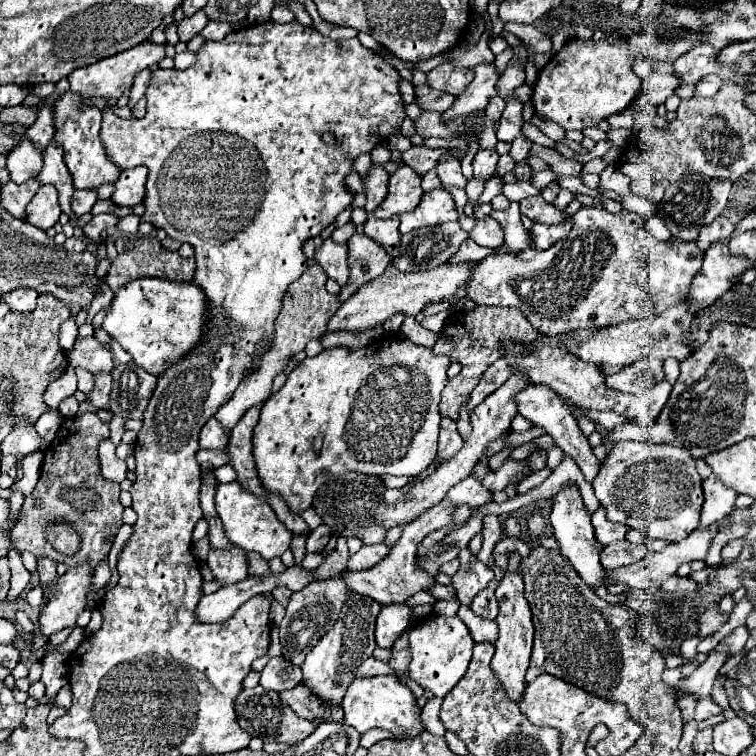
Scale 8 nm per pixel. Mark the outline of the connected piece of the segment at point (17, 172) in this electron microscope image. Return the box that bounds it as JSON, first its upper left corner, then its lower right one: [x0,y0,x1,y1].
[7,139,43,183]

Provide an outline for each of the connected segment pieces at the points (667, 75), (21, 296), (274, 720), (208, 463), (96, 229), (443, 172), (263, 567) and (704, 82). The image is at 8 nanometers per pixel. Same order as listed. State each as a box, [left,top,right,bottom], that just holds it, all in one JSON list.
[[631,59,679,109],[1,289,39,313],[235,685,315,745],[197,451,229,469],[83,213,117,245],[437,155,467,187],[247,553,271,577],[695,75,723,95]]

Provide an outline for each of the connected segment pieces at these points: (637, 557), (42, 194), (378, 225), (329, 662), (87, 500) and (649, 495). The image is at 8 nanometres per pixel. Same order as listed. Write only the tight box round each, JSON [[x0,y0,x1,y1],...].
[[601,541,649,569],[25,185,61,231],[365,213,401,259],[303,593,379,703],[13,413,123,571],[593,441,703,541]]

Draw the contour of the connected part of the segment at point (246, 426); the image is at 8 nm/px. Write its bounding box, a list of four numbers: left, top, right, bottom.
[227,403,265,499]

